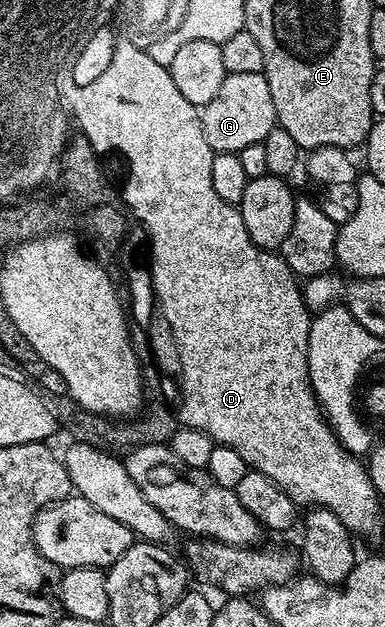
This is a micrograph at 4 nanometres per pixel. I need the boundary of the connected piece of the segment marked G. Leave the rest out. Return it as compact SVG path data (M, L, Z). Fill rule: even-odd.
M262 72L257 74L227 74L221 82L221 90L213 97L213 102L202 105L205 142L209 142L212 152L234 152L238 154L245 146L262 144L263 140L277 126L273 94L269 82Z

